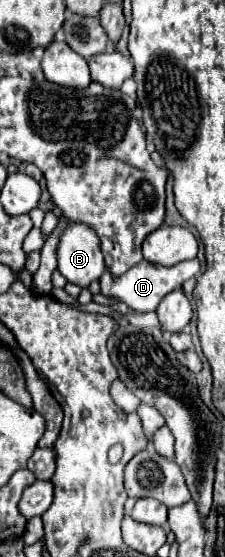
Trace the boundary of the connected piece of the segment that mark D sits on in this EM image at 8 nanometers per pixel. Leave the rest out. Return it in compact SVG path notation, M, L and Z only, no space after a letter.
M198 259L178 263L176 267L154 267L148 261L140 261L138 265L134 265L132 269L128 269L120 277L112 277L112 273L104 273L100 277L100 285L102 285L102 295L116 295L120 301L128 303L128 307L134 309L136 313L146 313L146 311L156 311L158 303L170 291L182 287L182 283L188 281L190 277L194 277L198 271L200 271L200 261Z

